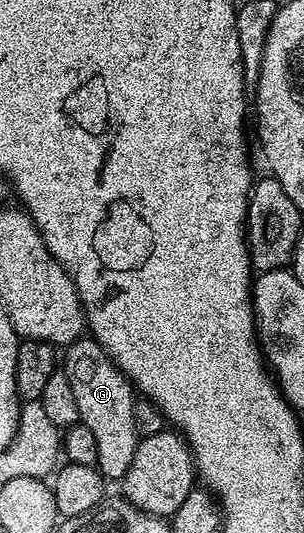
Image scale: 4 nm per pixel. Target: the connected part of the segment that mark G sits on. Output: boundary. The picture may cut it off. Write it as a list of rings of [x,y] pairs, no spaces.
[[[92,337],[77,339],[65,351],[64,370],[76,396],[76,409],[80,409],[81,426],[92,429],[92,437],[96,437],[96,466],[107,480],[121,481],[132,465],[140,438],[134,416],[134,385]]]

